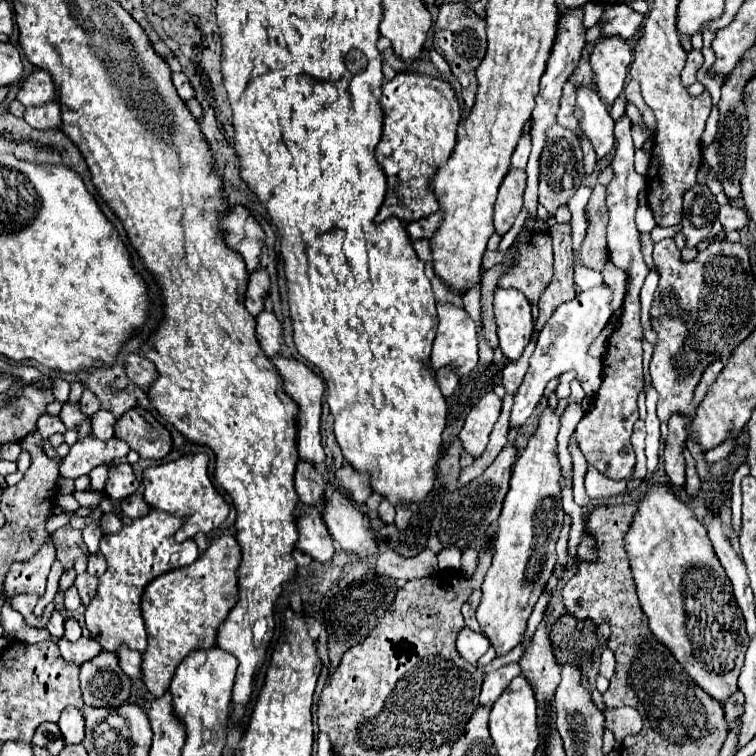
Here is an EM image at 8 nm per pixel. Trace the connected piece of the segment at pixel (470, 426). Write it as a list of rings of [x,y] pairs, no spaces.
[[[491,391],[487,393],[467,415],[465,425],[459,433],[459,439],[463,443],[463,449],[473,455],[479,457],[489,441],[489,433],[499,417],[501,411],[501,399]]]

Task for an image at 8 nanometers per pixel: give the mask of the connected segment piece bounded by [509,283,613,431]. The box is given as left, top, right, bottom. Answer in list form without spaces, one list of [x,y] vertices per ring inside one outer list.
[[[599,285],[587,291],[581,291],[573,301],[563,303],[561,307],[557,307],[557,311],[549,317],[547,325],[543,327],[543,331],[539,333],[537,339],[537,347],[531,355],[529,361],[529,369],[523,377],[523,383],[519,387],[519,391],[515,393],[515,403],[511,407],[511,417],[509,417],[509,431],[519,429],[525,425],[525,421],[529,419],[529,415],[533,413],[533,409],[537,407],[537,403],[543,397],[543,389],[545,385],[559,377],[565,371],[575,369],[577,371],[577,381],[581,383],[583,391],[587,397],[593,397],[597,393],[597,387],[601,387],[601,375],[603,375],[603,363],[601,359],[593,359],[587,355],[587,347],[593,343],[593,339],[603,331],[603,327],[609,323],[613,311],[611,311],[611,299],[613,293],[609,289],[609,285]]]

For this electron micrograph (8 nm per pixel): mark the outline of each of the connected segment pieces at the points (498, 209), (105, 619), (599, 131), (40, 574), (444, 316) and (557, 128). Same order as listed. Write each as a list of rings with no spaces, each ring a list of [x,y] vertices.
[[[511,167],[499,187],[497,201],[495,201],[495,231],[499,235],[505,235],[511,229],[515,217],[523,207],[525,177],[527,175],[523,169]]]
[[[151,509],[149,515],[131,521],[131,525],[125,525],[121,531],[103,535],[101,553],[107,559],[107,571],[99,577],[97,593],[85,609],[85,627],[105,651],[117,651],[117,647],[123,643],[141,653],[147,649],[147,633],[139,607],[145,585],[167,571],[191,565],[199,557],[193,539],[183,543],[173,539],[179,525],[179,517]]]
[[[577,87],[575,117],[583,133],[593,143],[597,157],[605,157],[613,149],[613,119],[605,101],[593,87]]]
[[[51,541],[43,543],[43,547],[27,561],[13,563],[5,577],[5,597],[11,599],[19,593],[45,593],[45,583],[49,575],[49,567],[55,561],[55,547]]]
[[[437,303],[439,329],[433,343],[431,367],[449,367],[457,377],[467,377],[477,365],[477,329],[463,307]]]
[[[553,125],[549,129],[549,135],[547,135],[547,141],[545,141],[545,151],[541,153],[541,163],[539,163],[539,203],[547,209],[549,213],[549,221],[547,225],[553,227],[555,225],[555,211],[557,207],[565,205],[573,195],[575,191],[579,189],[581,185],[581,179],[583,179],[583,165],[581,165],[581,143],[579,139],[575,137],[573,131],[561,127],[561,125]]]

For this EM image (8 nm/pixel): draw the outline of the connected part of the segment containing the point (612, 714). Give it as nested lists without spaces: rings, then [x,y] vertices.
[[[617,707],[617,709],[605,709],[605,729],[613,731],[615,735],[615,747],[613,751],[619,749],[621,741],[627,735],[637,735],[641,731],[641,715],[633,707]]]

